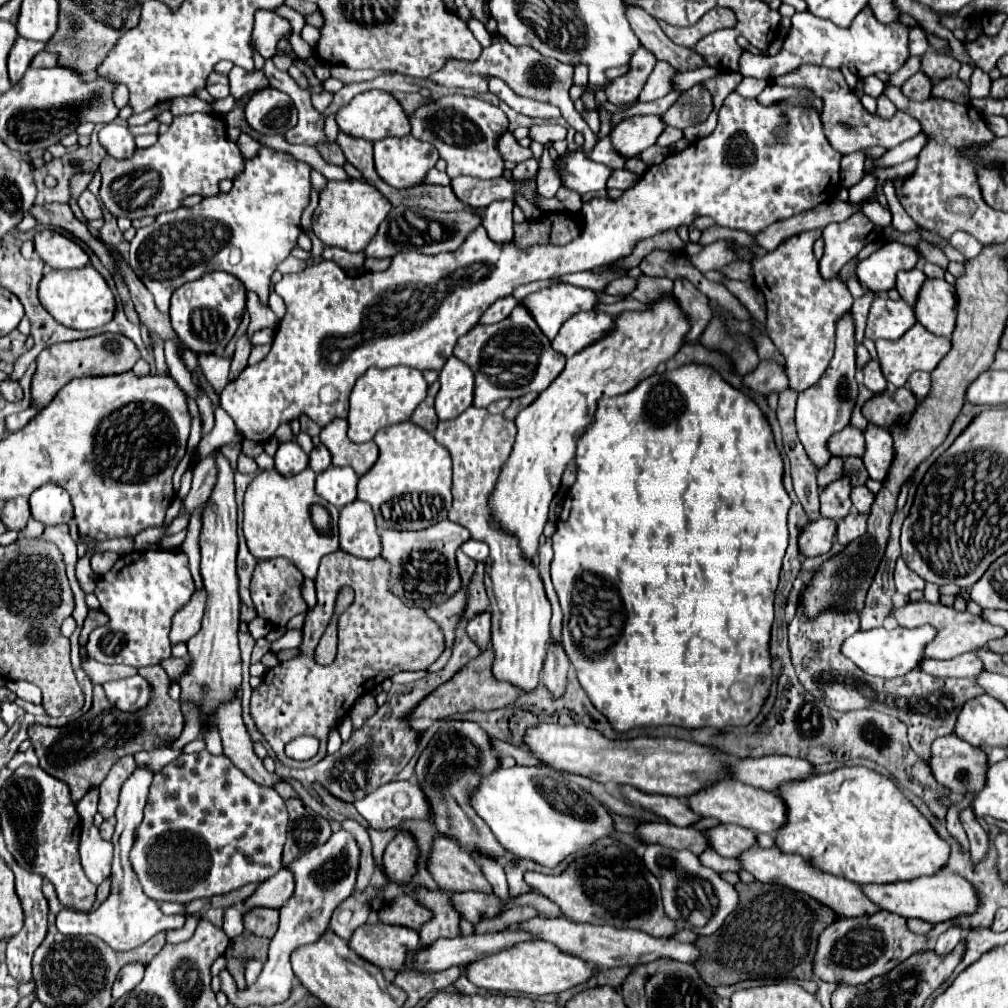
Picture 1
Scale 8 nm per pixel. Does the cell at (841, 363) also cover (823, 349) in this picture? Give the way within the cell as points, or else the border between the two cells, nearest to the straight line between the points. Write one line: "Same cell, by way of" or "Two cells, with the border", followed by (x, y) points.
Two cells, with the border (799, 395), (814, 386), (828, 369), (835, 354), (837, 323), (847, 313), (851, 313)

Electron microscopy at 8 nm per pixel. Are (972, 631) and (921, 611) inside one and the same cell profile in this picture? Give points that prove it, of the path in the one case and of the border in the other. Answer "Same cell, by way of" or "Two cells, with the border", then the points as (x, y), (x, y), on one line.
Same cell, by way of (948, 616)

